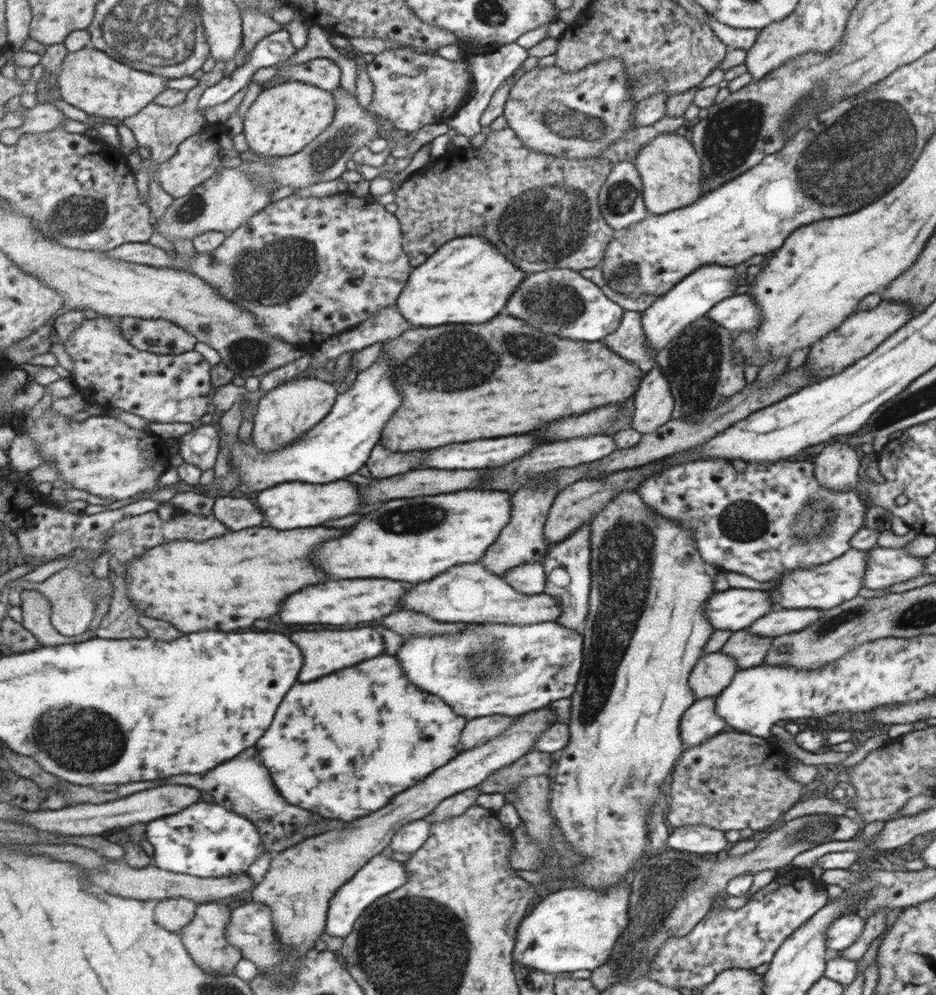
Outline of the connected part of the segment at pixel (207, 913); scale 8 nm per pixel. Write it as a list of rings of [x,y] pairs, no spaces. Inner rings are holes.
[[[226,901],[200,903],[193,920],[181,932],[186,949],[194,957],[197,964],[201,965],[207,972],[216,975],[233,975],[237,962],[244,958],[242,950],[231,944],[228,940],[228,934],[226,934],[227,926],[231,924],[231,915],[232,910],[229,910],[229,904]]]

